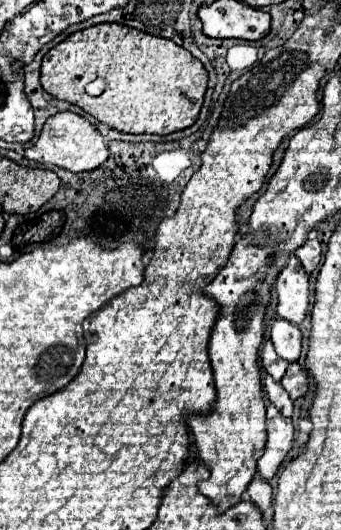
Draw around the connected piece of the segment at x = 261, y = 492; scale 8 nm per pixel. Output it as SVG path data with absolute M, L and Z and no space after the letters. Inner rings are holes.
M260 475L254 477L254 481L248 485L248 491L246 491L246 497L256 503L256 507L266 513L272 505L272 487L268 481L264 481Z

